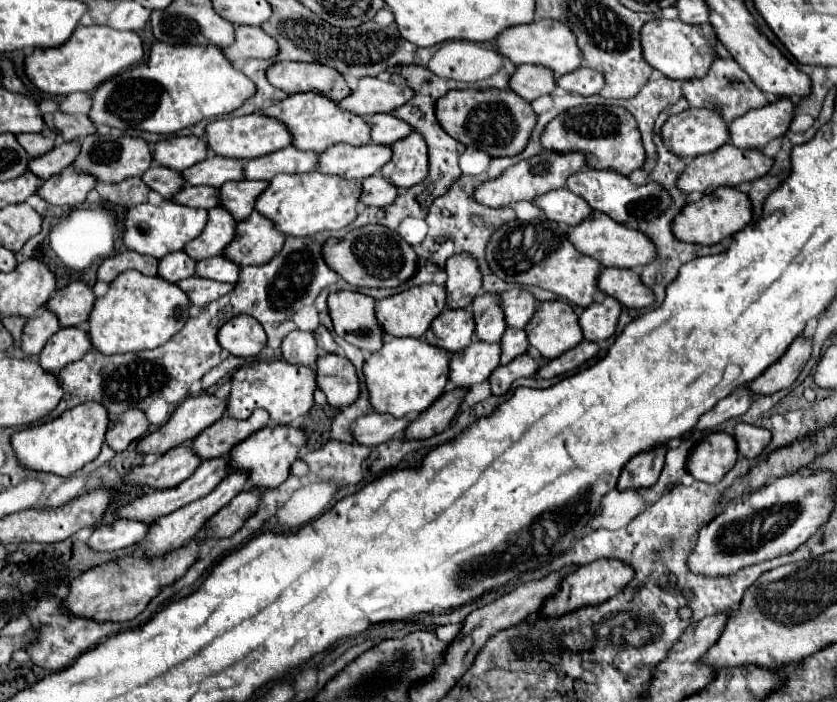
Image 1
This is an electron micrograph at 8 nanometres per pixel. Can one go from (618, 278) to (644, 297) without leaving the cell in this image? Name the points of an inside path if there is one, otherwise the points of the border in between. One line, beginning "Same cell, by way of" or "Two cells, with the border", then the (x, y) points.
Same cell, by way of (625, 296)

